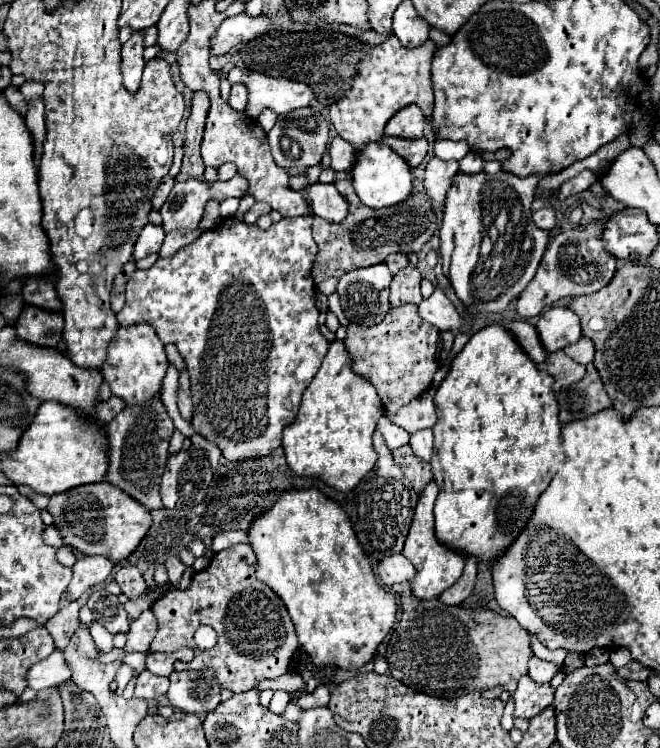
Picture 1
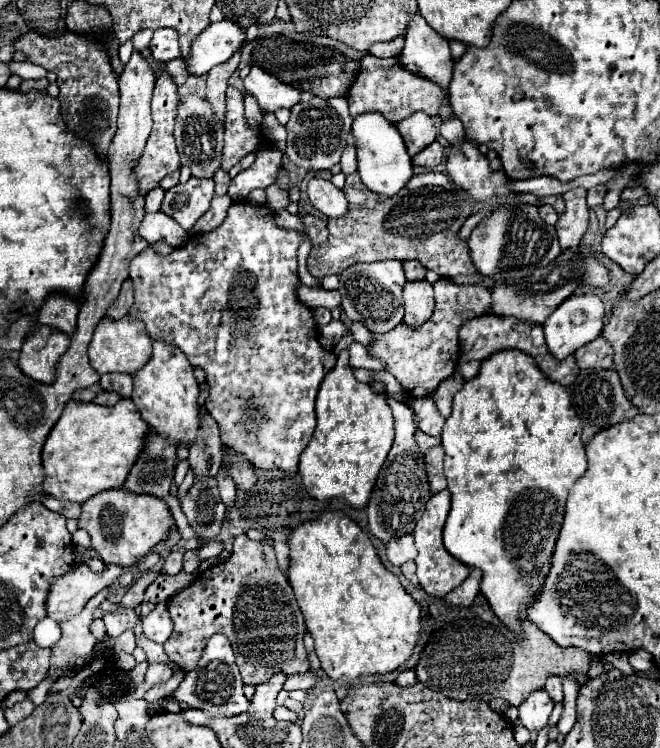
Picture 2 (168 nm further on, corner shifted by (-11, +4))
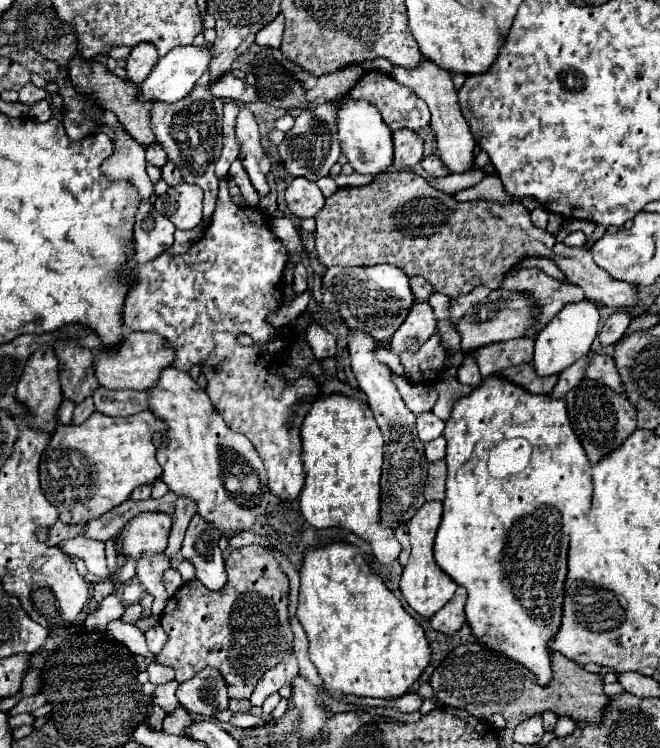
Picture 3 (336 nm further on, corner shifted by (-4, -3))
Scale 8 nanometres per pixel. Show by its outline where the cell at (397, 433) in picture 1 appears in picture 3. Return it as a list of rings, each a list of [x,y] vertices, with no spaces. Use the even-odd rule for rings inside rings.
[[[437,437],[435,441],[427,443],[427,445],[425,445],[425,455],[427,455],[427,459],[429,459],[429,461],[441,461],[441,459],[445,459],[445,453],[447,453],[445,445],[447,445],[447,443],[445,443],[443,437]]]

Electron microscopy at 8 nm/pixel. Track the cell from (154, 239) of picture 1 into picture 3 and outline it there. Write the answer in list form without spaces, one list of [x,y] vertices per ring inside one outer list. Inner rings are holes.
[[[143,201],[135,215],[135,255],[131,263],[141,265],[155,259],[173,245],[175,225],[157,213],[151,201]]]

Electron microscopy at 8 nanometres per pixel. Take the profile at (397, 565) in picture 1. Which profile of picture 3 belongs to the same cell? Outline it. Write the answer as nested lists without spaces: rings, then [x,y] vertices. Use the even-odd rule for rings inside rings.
[[[345,395],[319,397],[301,425],[301,443],[303,443],[301,459],[305,469],[305,487],[299,495],[299,503],[307,523],[313,525],[315,529],[329,529],[329,527],[347,529],[357,537],[369,541],[371,551],[379,563],[389,565],[391,561],[395,561],[399,557],[401,545],[395,539],[393,531],[389,531],[389,527],[381,527],[379,477],[383,469],[383,435],[373,419],[371,409],[365,403],[357,399],[349,399]]]

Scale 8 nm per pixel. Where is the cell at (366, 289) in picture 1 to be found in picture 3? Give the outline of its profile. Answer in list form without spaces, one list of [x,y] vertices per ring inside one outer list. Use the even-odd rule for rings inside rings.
[[[369,265],[369,267],[313,267],[323,277],[325,289],[335,297],[341,319],[349,329],[361,329],[385,343],[401,327],[407,313],[411,311],[415,297],[409,285],[409,277],[391,265]]]

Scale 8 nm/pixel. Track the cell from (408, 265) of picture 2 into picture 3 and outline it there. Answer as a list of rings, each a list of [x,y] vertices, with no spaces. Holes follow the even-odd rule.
[[[413,277],[411,279],[411,289],[415,293],[415,301],[419,301],[419,303],[427,301],[435,293],[435,289],[429,285],[429,281],[421,279],[421,277]]]

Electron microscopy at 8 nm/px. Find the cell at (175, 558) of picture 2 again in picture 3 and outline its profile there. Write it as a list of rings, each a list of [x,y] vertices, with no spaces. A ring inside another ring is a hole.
[[[159,553],[159,555],[151,555],[151,557],[141,557],[137,559],[137,579],[141,581],[141,585],[147,589],[147,593],[155,595],[153,601],[153,615],[161,615],[163,607],[169,601],[169,595],[163,587],[163,571],[171,567],[171,561]]]

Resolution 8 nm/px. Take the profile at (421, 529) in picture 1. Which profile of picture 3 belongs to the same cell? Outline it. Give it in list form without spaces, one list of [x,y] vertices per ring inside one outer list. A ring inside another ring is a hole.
[[[429,501],[425,503],[409,521],[409,539],[411,539],[411,555],[409,563],[403,569],[399,589],[403,593],[403,599],[409,603],[411,609],[415,609],[421,617],[431,619],[455,593],[457,583],[435,563],[433,559],[433,539],[439,529],[443,515],[443,503],[441,501]]]

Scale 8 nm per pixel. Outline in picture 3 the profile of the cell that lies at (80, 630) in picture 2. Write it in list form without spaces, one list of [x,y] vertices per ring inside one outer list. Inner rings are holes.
[[[109,595],[101,607],[97,609],[97,613],[93,617],[87,617],[85,627],[87,629],[95,629],[95,631],[105,631],[107,623],[113,619],[121,619],[121,615],[125,613],[125,603],[121,597],[117,595]]]

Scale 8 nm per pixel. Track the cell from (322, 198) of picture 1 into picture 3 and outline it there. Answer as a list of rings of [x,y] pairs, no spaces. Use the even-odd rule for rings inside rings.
[[[297,177],[287,185],[285,201],[289,211],[299,219],[315,217],[317,211],[321,211],[321,207],[325,205],[325,197],[321,189],[305,177]]]

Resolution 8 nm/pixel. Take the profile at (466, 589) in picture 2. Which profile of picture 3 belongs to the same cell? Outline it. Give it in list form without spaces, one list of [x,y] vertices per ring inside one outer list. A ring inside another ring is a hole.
[[[457,587],[453,599],[439,611],[431,617],[431,625],[435,631],[443,633],[443,635],[453,635],[457,633],[463,623],[465,623],[465,601],[467,601],[467,591],[465,587]]]

